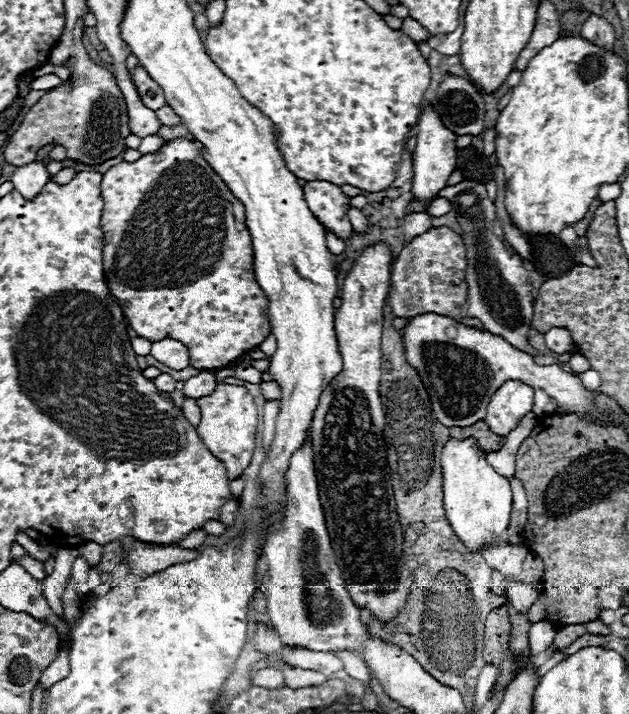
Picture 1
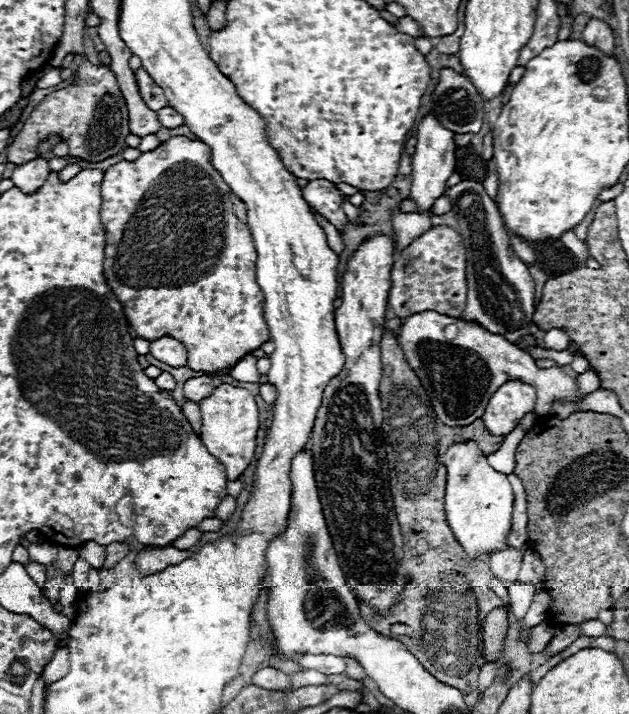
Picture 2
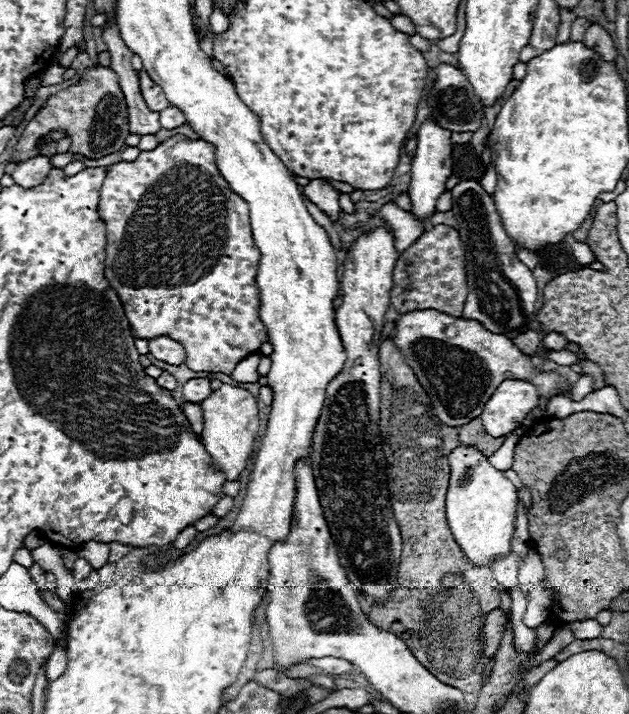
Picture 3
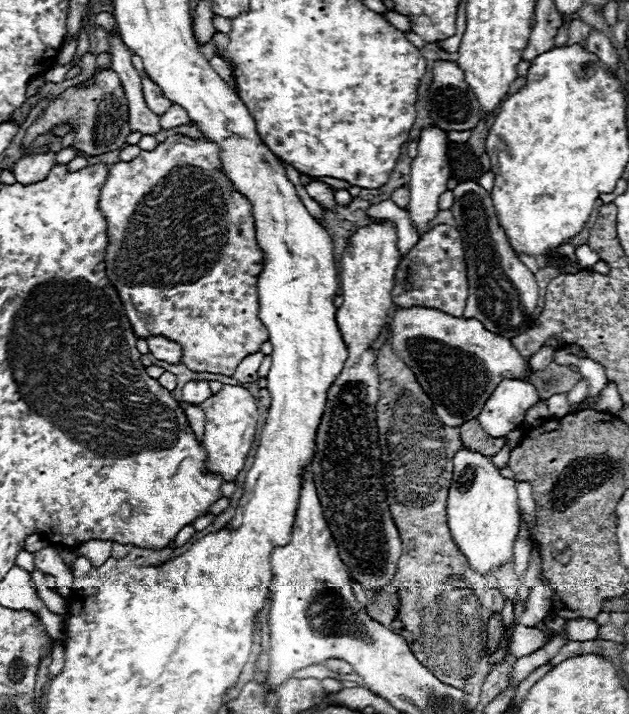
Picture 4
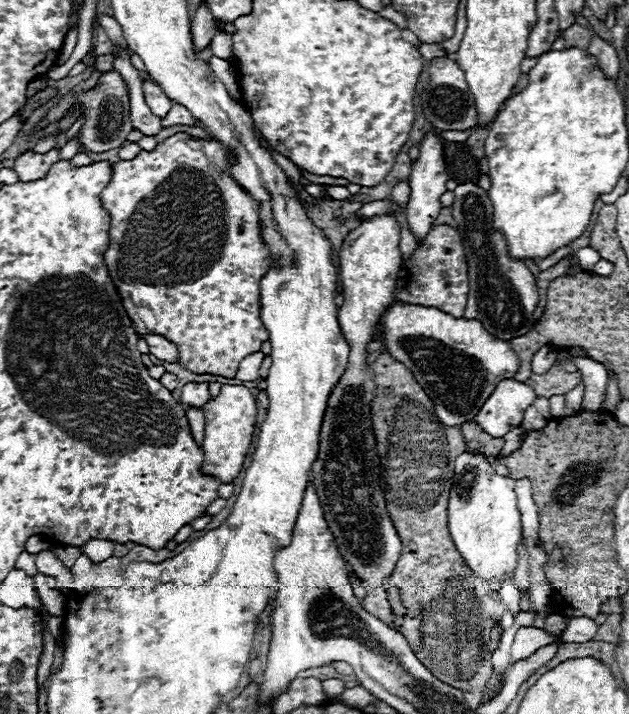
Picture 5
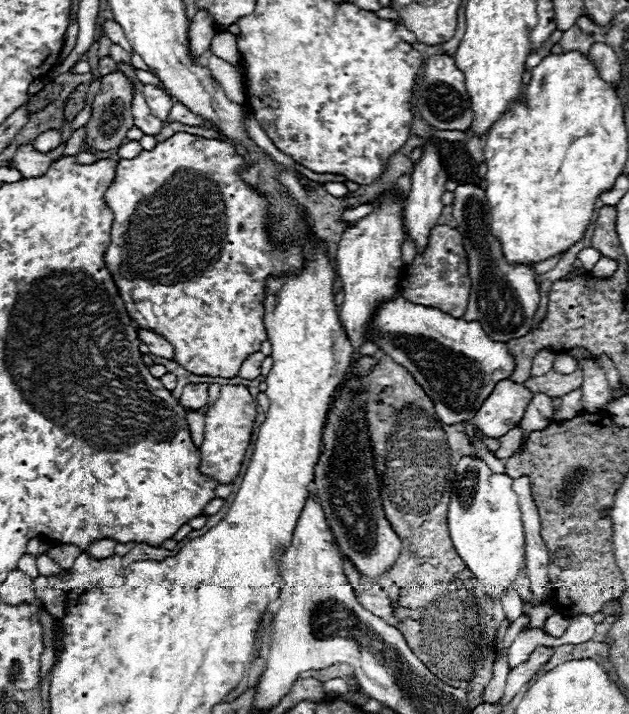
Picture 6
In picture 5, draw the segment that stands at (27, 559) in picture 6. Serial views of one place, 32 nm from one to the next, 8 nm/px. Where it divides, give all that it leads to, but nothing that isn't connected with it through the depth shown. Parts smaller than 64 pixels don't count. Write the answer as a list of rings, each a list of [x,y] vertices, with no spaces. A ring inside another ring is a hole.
[[[22,552],[16,560],[16,566],[20,570],[26,570],[30,576],[36,574],[36,564],[34,564],[34,554],[28,554],[28,552]]]

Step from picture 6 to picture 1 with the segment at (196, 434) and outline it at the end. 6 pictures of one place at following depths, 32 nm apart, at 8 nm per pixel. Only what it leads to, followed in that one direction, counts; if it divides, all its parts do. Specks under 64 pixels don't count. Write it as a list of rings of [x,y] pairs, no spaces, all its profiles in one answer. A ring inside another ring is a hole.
[[[186,398],[184,404],[182,404],[182,414],[184,418],[192,424],[192,426],[198,426],[200,422],[200,408],[196,406],[196,400],[194,398]]]

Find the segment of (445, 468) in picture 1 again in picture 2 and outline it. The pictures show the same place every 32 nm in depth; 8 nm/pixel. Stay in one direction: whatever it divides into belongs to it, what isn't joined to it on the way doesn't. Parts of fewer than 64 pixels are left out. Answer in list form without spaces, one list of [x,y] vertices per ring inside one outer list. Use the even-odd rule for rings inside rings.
[[[474,440],[470,442],[456,442],[448,446],[446,454],[442,456],[442,462],[446,466],[446,492],[444,492],[444,508],[446,508],[446,518],[448,524],[458,538],[458,542],[464,546],[464,550],[476,558],[492,550],[506,548],[506,536],[512,526],[512,510],[514,510],[514,492],[508,482],[508,478],[500,472],[496,472],[488,462],[486,456],[480,452]]]

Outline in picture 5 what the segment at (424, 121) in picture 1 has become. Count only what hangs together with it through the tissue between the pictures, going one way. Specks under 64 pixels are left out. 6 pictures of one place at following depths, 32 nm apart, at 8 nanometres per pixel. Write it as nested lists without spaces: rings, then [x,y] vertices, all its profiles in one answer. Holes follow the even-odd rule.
[[[432,130],[424,134],[424,140],[418,144],[420,156],[412,162],[412,174],[410,174],[410,200],[404,206],[404,212],[408,216],[408,224],[412,232],[416,234],[418,242],[424,240],[424,236],[430,232],[432,222],[440,214],[440,196],[446,192],[446,182],[448,182],[448,168],[444,162],[444,138]]]

